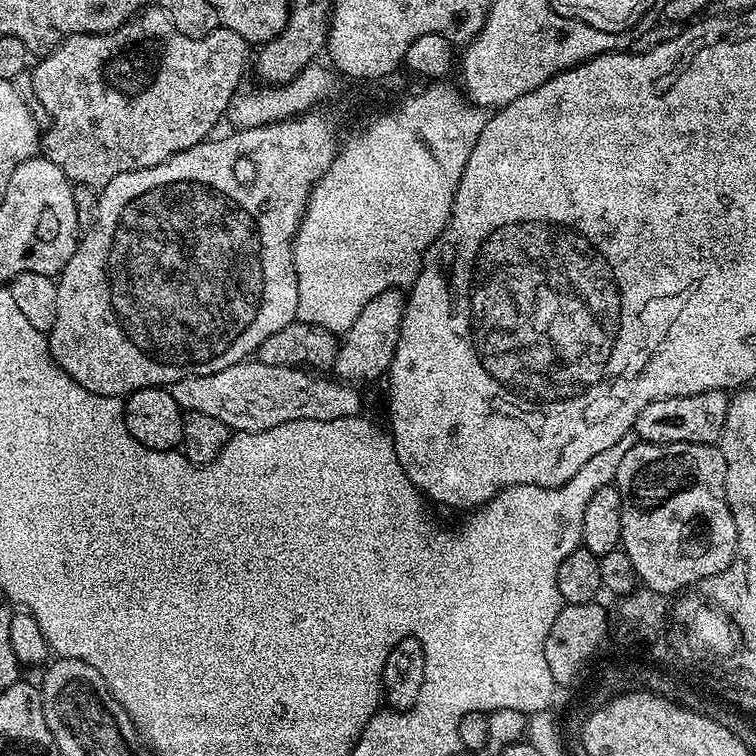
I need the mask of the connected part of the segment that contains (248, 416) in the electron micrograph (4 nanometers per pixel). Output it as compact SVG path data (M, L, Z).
M249 358L234 366L226 366L226 370L218 370L214 374L198 374L175 380L170 391L174 402L178 402L185 413L210 414L210 418L218 418L218 422L236 432L261 432L282 426L282 422L295 420L348 420L352 416L361 415L360 396L352 389L355 387L336 378L327 380L324 376L327 375L313 374L303 368L270 366L258 358Z

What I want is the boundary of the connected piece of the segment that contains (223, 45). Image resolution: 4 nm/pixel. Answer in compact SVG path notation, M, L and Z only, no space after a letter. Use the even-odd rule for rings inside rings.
M157 6L147 8L145 7L127 24L123 24L121 28L115 28L112 32L80 32L76 36L69 36L47 53L41 59L44 61L36 69L31 69L32 92L36 95L37 102L52 115L52 125L49 126L48 132L46 128L42 136L43 155L47 156L50 162L54 162L54 166L58 166L58 170L62 170L62 174L66 174L73 185L83 186L88 190L99 190L105 188L110 182L110 178L114 178L118 174L158 166L162 162L166 162L166 158L170 158L182 150L190 150L190 146L198 146L215 133L212 131L215 130L216 123L223 116L225 119L232 103L232 97L241 87L240 79L244 76L244 67L247 64L249 67L250 64L250 56L248 60L250 45L244 41L242 34L234 34L234 30L219 26L208 37L186 38L185 34L175 29L174 22L163 9Z

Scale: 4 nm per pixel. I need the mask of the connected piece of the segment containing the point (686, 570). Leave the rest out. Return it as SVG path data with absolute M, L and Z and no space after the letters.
M637 442L626 453L626 458L622 458L622 466L618 466L618 474L614 483L622 498L620 543L624 552L630 554L630 562L634 562L637 577L649 589L661 594L669 594L668 592L676 592L679 588L686 587L687 584L695 586L714 574L722 574L722 570L726 570L726 566L730 566L736 549L736 527L734 526L734 514L730 514L730 506L726 502L726 462L716 444L646 444Z

